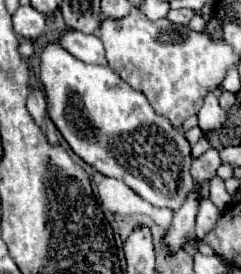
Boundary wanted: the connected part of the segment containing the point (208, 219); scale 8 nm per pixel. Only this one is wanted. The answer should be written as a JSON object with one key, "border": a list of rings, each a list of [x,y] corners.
{"border":[[[205,181],[205,185],[203,185],[203,195],[205,195],[205,201],[201,203],[199,213],[197,213],[197,221],[195,221],[195,235],[199,239],[203,239],[217,225],[217,221],[221,217],[221,211],[207,197],[209,195],[209,181]]]}

